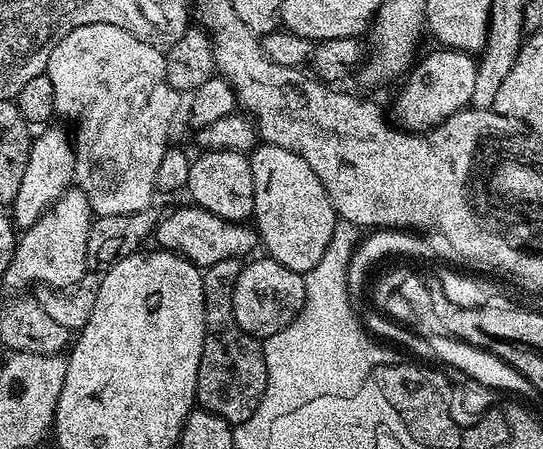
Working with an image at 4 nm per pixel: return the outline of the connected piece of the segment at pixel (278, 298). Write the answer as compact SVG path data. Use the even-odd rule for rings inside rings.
M268 256L252 259L240 269L234 286L234 318L238 326L258 340L279 333L304 306L306 277Z

